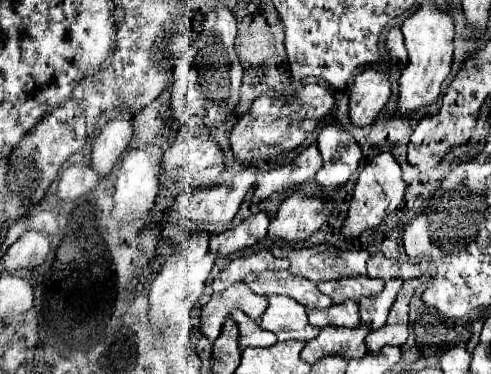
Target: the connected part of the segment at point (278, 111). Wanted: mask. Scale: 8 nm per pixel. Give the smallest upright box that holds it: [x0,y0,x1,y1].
[229,87,335,163]

